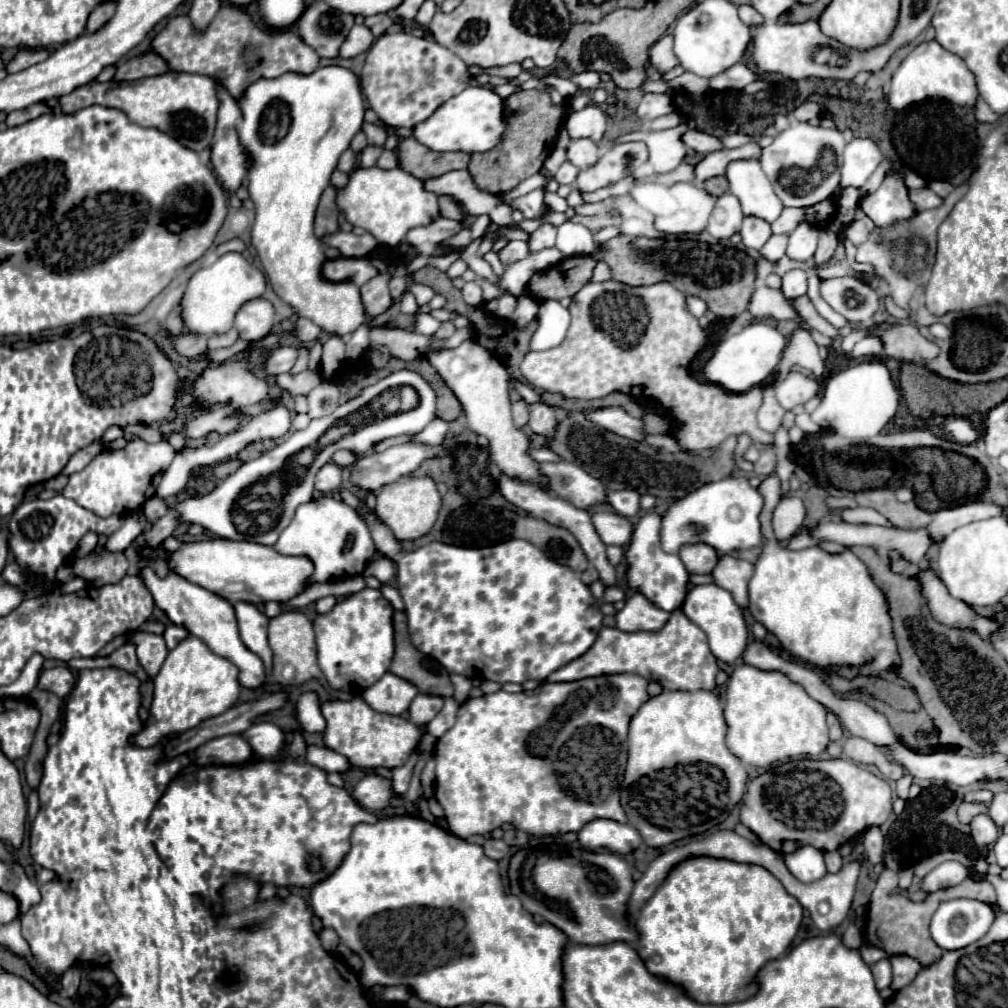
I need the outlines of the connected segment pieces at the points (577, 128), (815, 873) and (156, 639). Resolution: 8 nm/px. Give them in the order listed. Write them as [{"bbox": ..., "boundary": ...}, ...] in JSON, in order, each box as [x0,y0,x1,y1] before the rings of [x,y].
[{"bbox":[566,105,608,143],"boundary":[[[588,105],[582,111],[570,113],[566,117],[566,129],[568,129],[572,139],[588,137],[588,139],[598,143],[606,131],[606,121],[608,121],[606,113],[600,107]]]},{"bbox":[784,847,826,883],"boundary":[[[800,847],[798,851],[784,855],[784,861],[790,873],[802,883],[812,883],[826,875],[824,853],[814,847]]]},{"bbox":[128,631,168,677],"boundary":[[[132,631],[128,633],[128,643],[136,647],[136,655],[144,671],[150,677],[156,677],[164,663],[164,657],[168,655],[168,649],[164,649],[164,637],[146,631]]]}]

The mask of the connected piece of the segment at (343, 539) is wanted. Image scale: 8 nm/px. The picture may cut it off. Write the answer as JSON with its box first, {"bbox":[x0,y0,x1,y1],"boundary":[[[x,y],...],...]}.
{"bbox":[274,497,376,585],"boundary":[[[320,497],[298,507],[274,549],[282,555],[304,555],[314,563],[314,577],[306,581],[308,585],[340,579],[342,575],[362,575],[376,553],[366,523],[352,507],[336,501],[334,497]]]}

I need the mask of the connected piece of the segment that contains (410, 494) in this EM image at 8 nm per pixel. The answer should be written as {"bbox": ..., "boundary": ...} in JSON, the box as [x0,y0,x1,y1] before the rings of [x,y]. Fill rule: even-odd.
{"bbox":[376,477,440,541],"boundary":[[[402,477],[400,481],[390,483],[376,493],[376,517],[394,533],[398,541],[418,539],[426,535],[438,517],[440,505],[440,493],[430,477]]]}

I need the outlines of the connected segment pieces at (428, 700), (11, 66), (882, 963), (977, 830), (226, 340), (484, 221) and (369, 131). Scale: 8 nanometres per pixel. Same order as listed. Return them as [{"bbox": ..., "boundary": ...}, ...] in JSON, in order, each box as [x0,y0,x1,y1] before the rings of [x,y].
[{"bbox":[408,693,444,727],"boundary":[[[418,693],[408,707],[408,719],[418,727],[428,725],[436,717],[436,713],[442,709],[442,705],[444,705],[442,697]]]},{"bbox":[6,49,50,73],"boundary":[[[20,49],[14,59],[10,59],[6,63],[6,73],[18,73],[34,63],[40,63],[42,59],[46,59],[50,55],[48,49],[38,49],[38,51],[28,51],[28,49]]]},{"bbox":[872,959,892,991],"boundary":[[[880,959],[876,961],[872,967],[872,975],[874,975],[874,981],[876,981],[876,989],[882,991],[890,985],[892,981],[892,967],[890,967],[890,961],[888,959]]]},{"bbox":[970,815,1000,849],"boundary":[[[988,815],[974,817],[970,827],[972,827],[972,839],[980,849],[986,849],[988,845],[994,845],[996,839],[1000,837],[1000,831],[998,831],[996,823]]]},{"bbox":[210,329,238,347],"boundary":[[[230,329],[226,335],[212,335],[210,343],[212,343],[212,347],[230,347],[230,345],[234,345],[236,339],[238,339],[236,329]]]},{"bbox":[470,215,490,239],"boundary":[[[480,215],[480,217],[474,221],[474,225],[470,227],[470,229],[472,229],[472,237],[474,237],[474,239],[482,237],[488,225],[490,225],[490,217],[488,217],[488,215]]]},{"bbox":[362,123,388,147],"boundary":[[[364,123],[362,131],[364,131],[366,137],[368,137],[368,145],[378,145],[378,147],[382,147],[382,145],[386,143],[388,133],[386,133],[382,127],[376,127],[376,125],[372,125],[372,123]]]}]

